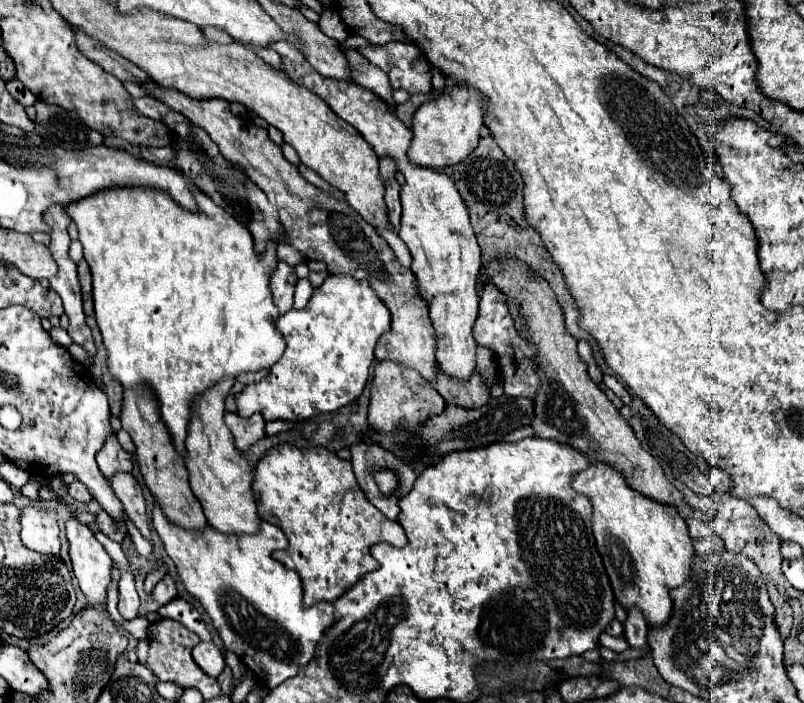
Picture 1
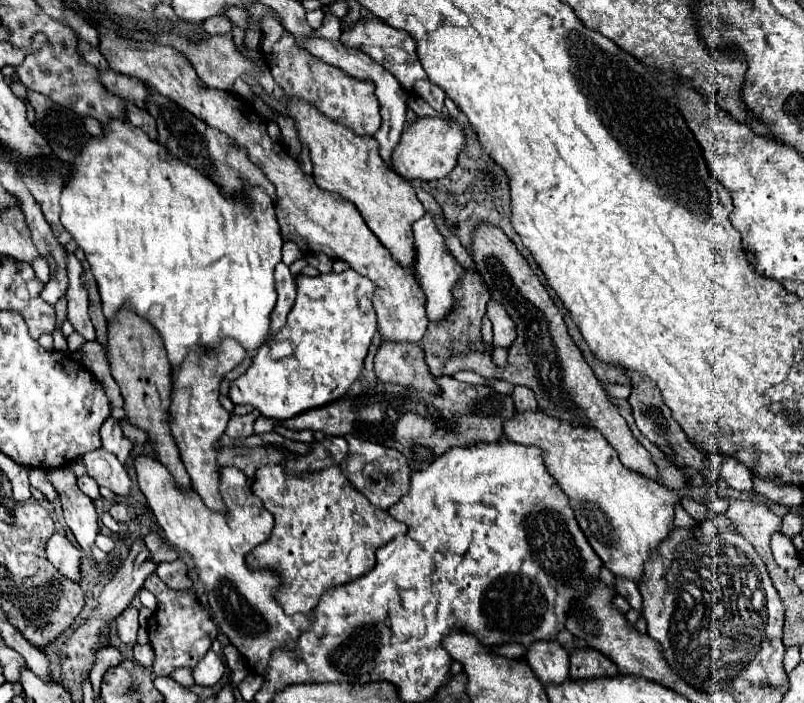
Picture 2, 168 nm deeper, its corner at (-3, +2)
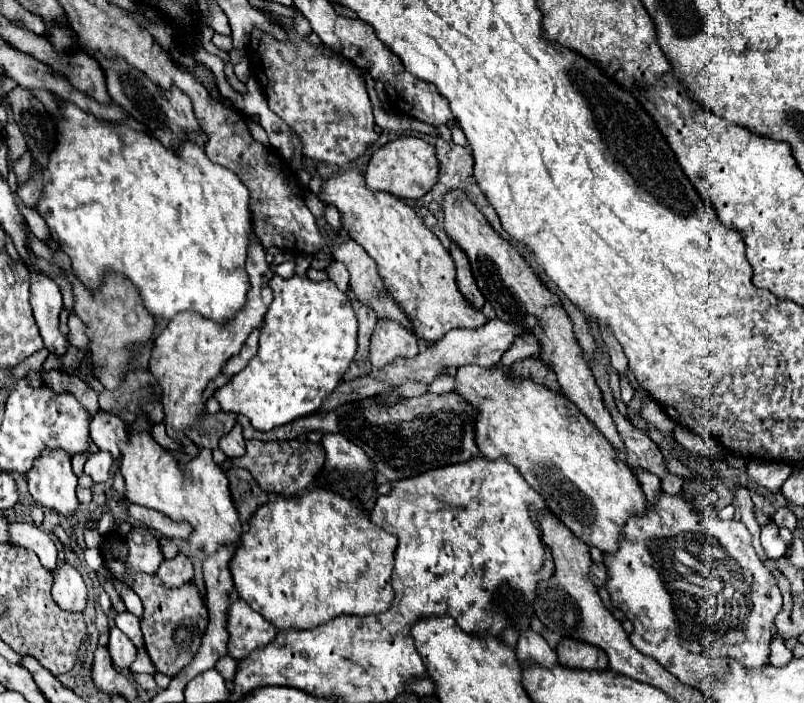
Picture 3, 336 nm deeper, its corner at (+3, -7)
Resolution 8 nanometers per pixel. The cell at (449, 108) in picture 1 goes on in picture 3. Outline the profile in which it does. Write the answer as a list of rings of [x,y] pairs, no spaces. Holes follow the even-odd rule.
[[[401,135],[399,139],[383,145],[371,155],[365,169],[365,181],[373,191],[389,191],[399,195],[399,199],[419,199],[439,179],[439,161],[435,157],[435,145],[425,143],[415,135]]]

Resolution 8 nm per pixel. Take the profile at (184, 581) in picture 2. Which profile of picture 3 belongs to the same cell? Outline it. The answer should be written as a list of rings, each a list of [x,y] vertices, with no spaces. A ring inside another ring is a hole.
[[[179,553],[175,559],[163,561],[161,567],[157,569],[157,577],[165,587],[181,587],[191,581],[193,577],[193,563],[189,557]]]

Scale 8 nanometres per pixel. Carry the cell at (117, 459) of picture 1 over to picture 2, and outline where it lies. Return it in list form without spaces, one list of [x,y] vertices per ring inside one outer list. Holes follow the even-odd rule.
[[[111,416],[101,426],[101,444],[105,450],[113,452],[119,458],[119,462],[125,462],[133,448],[131,440],[125,438],[125,434],[121,430],[121,424]]]

